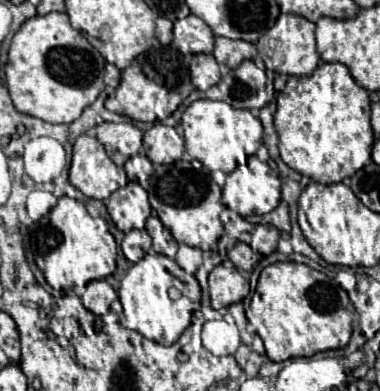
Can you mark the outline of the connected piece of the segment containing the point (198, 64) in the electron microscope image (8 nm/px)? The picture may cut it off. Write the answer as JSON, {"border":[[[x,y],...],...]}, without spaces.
{"border":[[[195,54],[189,71],[191,82],[197,90],[207,90],[221,80],[219,64],[211,54]]]}

